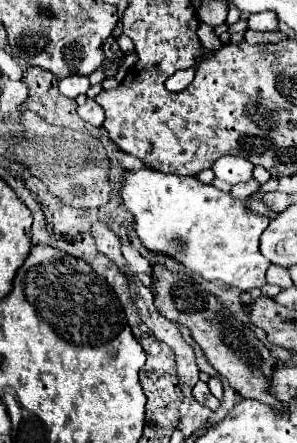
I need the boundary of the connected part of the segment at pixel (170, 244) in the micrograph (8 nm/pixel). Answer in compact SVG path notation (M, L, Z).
M130 171L122 179L122 199L126 209L136 219L136 233L142 239L142 245L150 251L162 251L182 265L190 267L204 279L220 279L230 287L238 287L240 291L260 289L266 283L266 269L270 261L260 253L258 241L262 231L268 227L270 219L258 213L252 213L246 201L232 197L226 191L216 189L214 185L204 185L194 177L166 175L160 171Z

